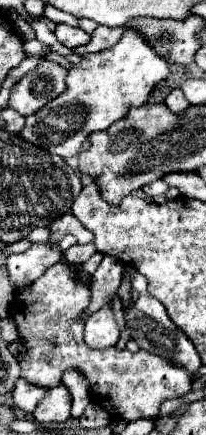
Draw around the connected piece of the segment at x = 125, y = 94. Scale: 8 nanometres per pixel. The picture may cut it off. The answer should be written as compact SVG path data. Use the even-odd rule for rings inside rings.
M127 29L119 43L111 49L83 55L81 63L69 69L67 91L29 115L21 137L49 153L63 159L73 157L89 149L89 135L109 129L115 121L123 119L131 107L141 107L149 101L153 87L167 79L169 65L139 37L139 33Z

